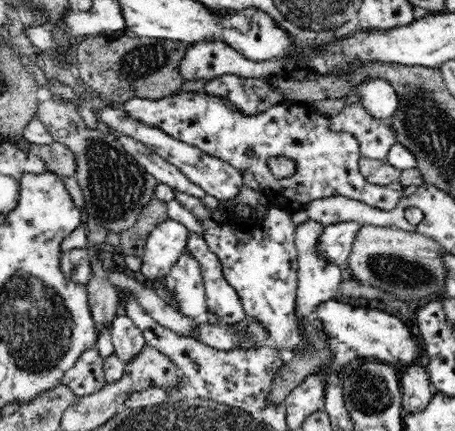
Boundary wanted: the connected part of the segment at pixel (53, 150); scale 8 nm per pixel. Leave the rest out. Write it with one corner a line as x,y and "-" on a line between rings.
53,142
48,146
37,146
31,144
30,149
26,151
35,152
43,162
47,170
56,173
57,175
66,175
71,177
75,175
76,161
72,151
62,143

